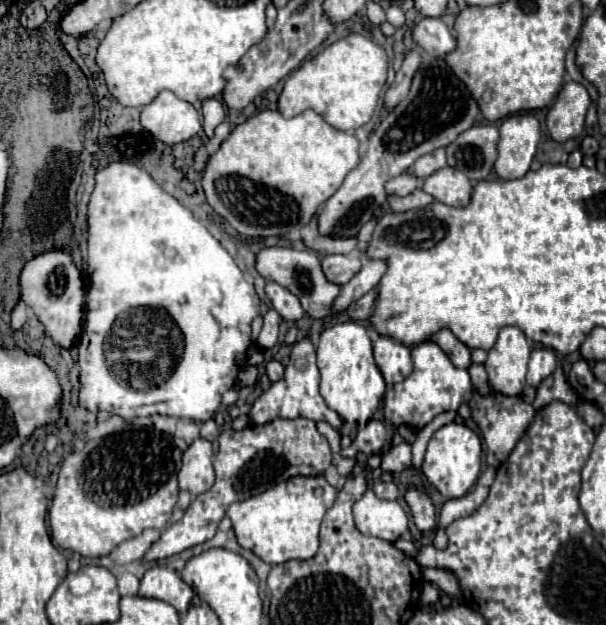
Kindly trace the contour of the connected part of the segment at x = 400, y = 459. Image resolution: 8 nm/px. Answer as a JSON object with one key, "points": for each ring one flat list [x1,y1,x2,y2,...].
{"points":[[402,441,400,445,392,447,384,459,382,459,382,465,380,469,384,473,400,473,404,469,408,469,412,465,412,449,410,449,410,443]]}

